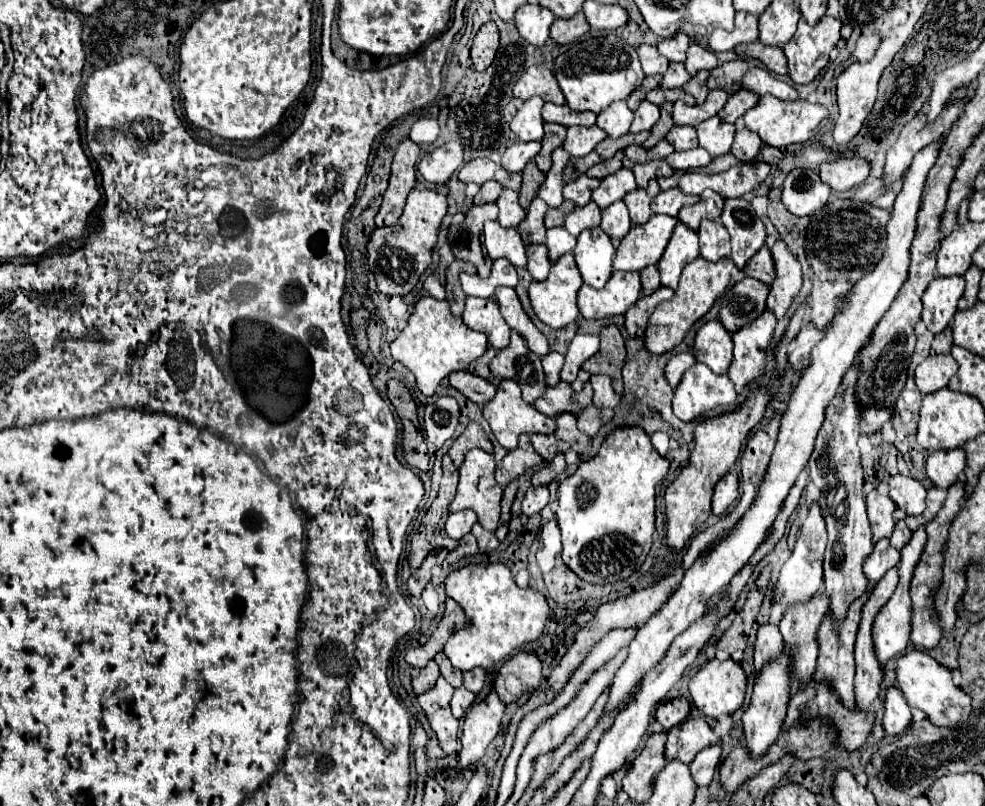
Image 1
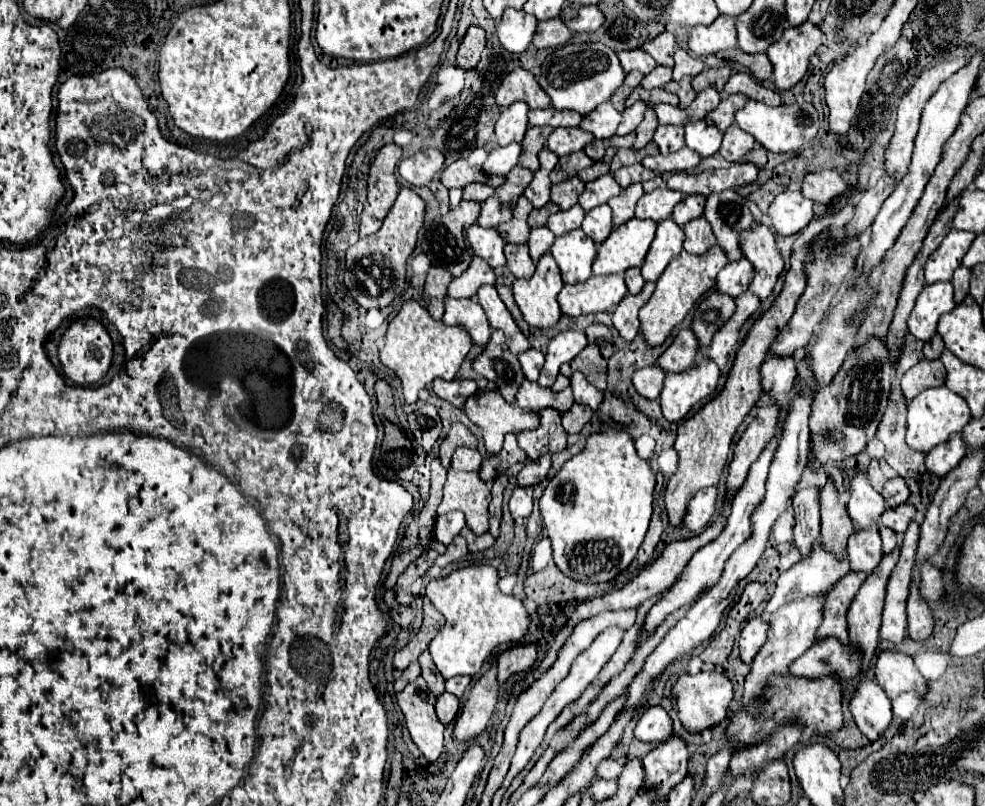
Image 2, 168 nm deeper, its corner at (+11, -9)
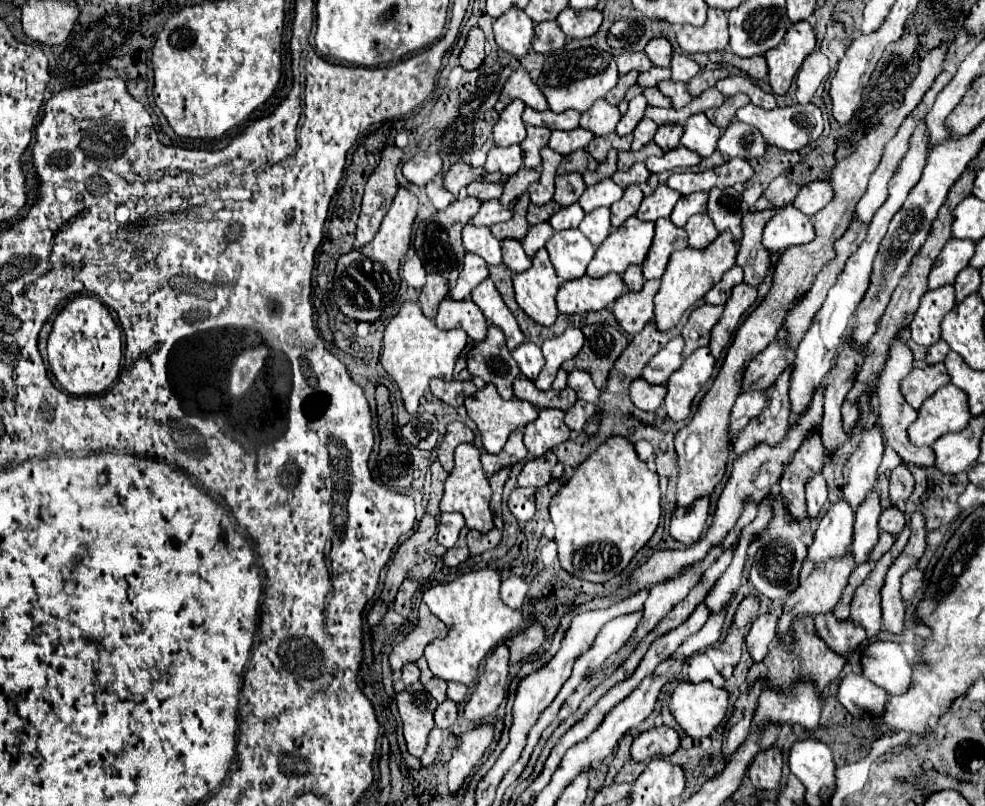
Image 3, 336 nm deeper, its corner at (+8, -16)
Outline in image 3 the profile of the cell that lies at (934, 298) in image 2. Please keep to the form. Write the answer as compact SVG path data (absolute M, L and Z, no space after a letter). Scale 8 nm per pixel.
M953 286L925 292L911 322L911 338L921 346L931 346L941 338L941 320L955 306Z

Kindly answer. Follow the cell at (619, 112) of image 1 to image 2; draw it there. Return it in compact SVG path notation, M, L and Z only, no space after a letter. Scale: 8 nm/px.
M606 103L606 105L598 105L594 113L582 117L582 129L592 133L596 139L610 139L616 133L620 121L622 115L612 107L612 103Z

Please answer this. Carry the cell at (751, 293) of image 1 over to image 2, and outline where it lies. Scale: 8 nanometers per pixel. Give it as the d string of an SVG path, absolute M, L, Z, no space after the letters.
M718 291L710 293L708 297L704 297L694 313L694 323L692 323L692 331L696 333L702 351L706 351L706 347L710 347L712 337L718 333L718 329L722 327L722 323L730 321L730 317L736 311L736 303L734 297L730 295L722 295Z

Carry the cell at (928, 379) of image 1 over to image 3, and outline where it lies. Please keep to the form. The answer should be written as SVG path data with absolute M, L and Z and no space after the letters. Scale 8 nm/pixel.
M943 362L939 364L923 364L915 366L903 380L901 380L901 394L907 404L911 404L915 410L921 408L921 404L933 396L941 386L949 384L949 374Z

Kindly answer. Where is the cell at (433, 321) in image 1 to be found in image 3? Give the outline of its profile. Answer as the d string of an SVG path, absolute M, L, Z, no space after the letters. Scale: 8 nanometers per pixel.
M403 302L397 316L393 316L391 322L385 326L381 364L385 372L397 382L405 410L409 414L417 412L419 398L429 390L431 378L443 378L443 380L453 378L455 360L465 348L465 344L467 344L467 334L461 328L439 330L433 324L433 320L423 316L421 308L415 302Z

